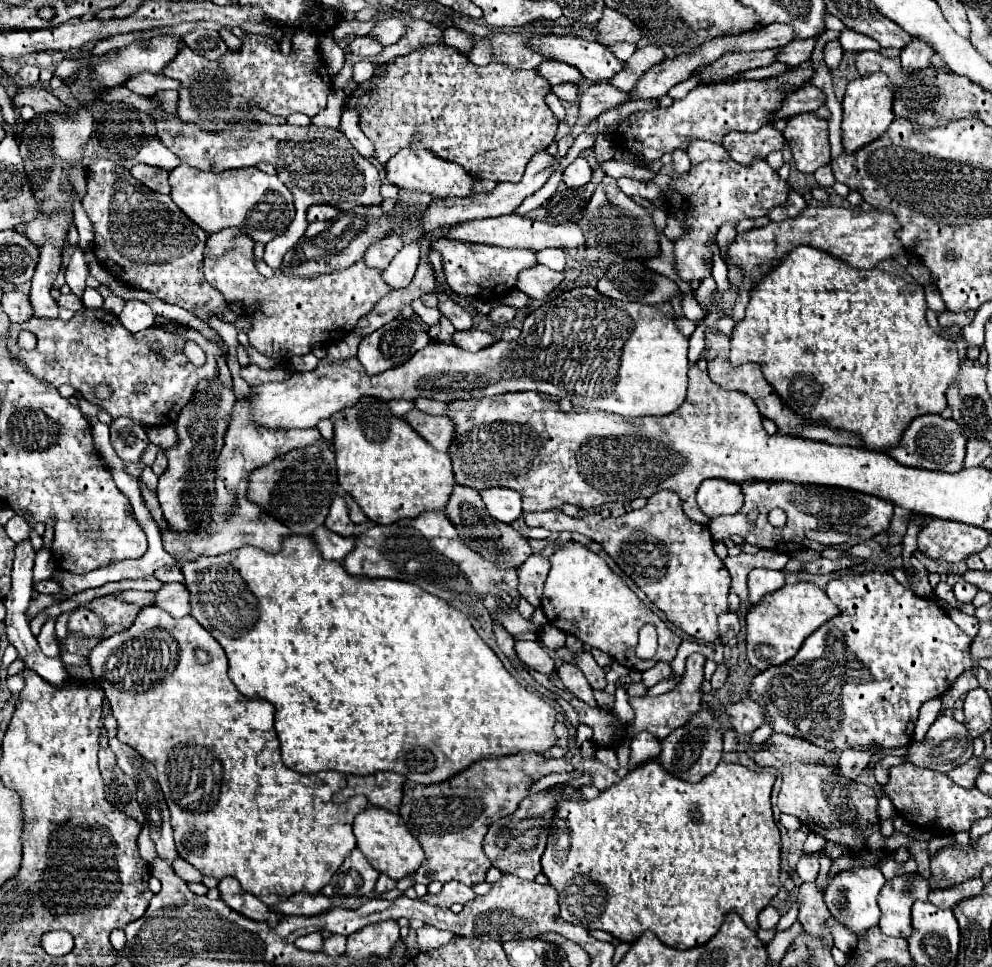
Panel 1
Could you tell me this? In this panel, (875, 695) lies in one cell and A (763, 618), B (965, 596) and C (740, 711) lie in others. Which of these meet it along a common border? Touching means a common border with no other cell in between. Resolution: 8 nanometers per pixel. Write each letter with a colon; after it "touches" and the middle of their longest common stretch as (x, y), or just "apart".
A: touches (810, 634)
B: apart
C: touches (758, 707)

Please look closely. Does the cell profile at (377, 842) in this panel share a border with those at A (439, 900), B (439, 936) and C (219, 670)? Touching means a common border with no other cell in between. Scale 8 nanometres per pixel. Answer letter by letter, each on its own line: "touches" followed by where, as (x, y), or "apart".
A: apart
B: apart
C: touches (352, 825)

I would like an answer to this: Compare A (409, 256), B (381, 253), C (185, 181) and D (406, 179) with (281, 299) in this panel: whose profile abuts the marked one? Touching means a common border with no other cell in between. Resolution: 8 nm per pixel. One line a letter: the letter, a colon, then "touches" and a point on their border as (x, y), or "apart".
A: touches (383, 281)
B: touches (369, 266)
C: touches (249, 236)
D: apart

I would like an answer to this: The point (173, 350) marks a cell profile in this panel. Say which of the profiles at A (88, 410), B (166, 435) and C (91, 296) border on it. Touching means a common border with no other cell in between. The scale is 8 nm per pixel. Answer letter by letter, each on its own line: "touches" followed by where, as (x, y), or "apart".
A: touches (91, 402)
B: touches (159, 425)
C: touches (93, 308)

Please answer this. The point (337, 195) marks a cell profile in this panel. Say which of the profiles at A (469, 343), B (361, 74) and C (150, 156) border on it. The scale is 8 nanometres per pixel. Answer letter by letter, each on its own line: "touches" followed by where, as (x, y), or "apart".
A: apart
B: apart
C: touches (169, 149)

